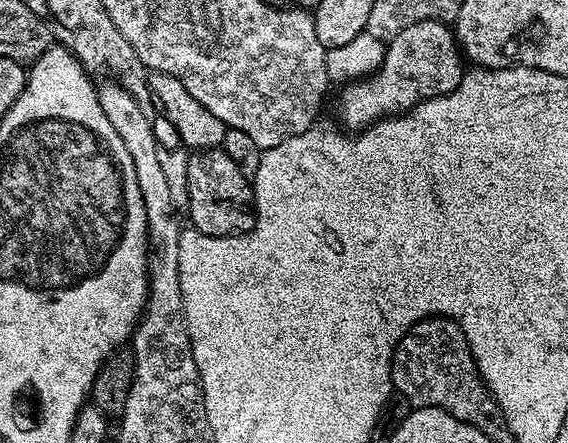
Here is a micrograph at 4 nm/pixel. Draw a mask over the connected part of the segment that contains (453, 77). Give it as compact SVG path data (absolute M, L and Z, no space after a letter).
M439 19L407 25L407 29L388 40L384 53L379 73L346 82L342 86L345 88L337 99L337 111L341 114L340 126L350 132L360 133L373 123L378 123L380 119L405 114L416 103L425 99L451 93L467 74L454 28Z

